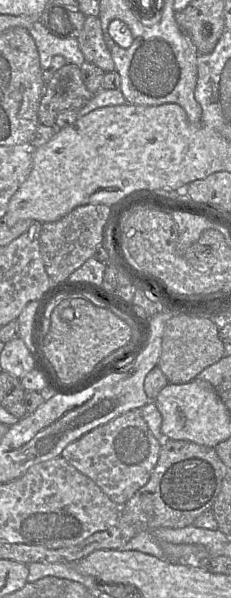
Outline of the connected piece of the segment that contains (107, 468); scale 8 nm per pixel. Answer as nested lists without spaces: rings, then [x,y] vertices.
[[[131,410],[70,443],[61,456],[123,506],[149,481],[160,450],[161,442],[150,431],[140,410]]]

